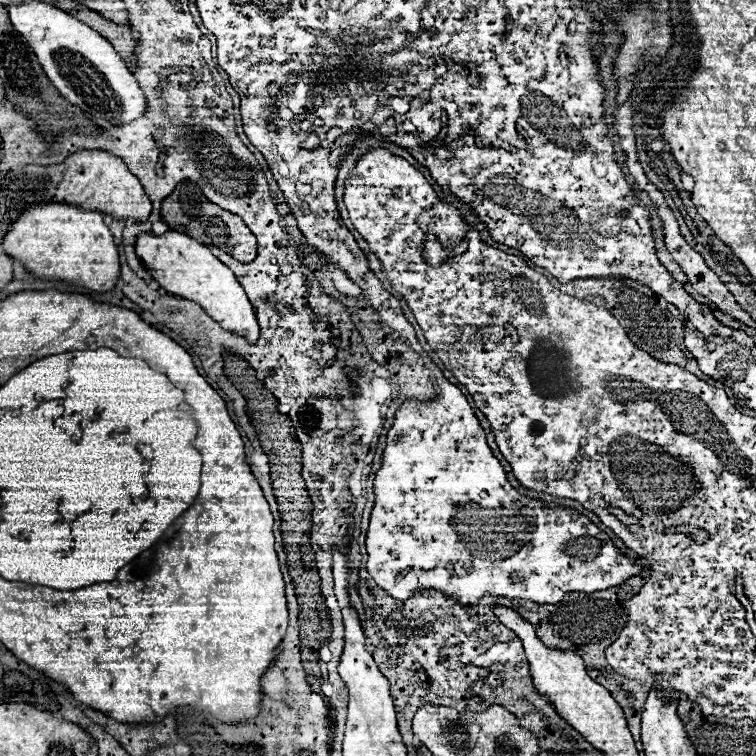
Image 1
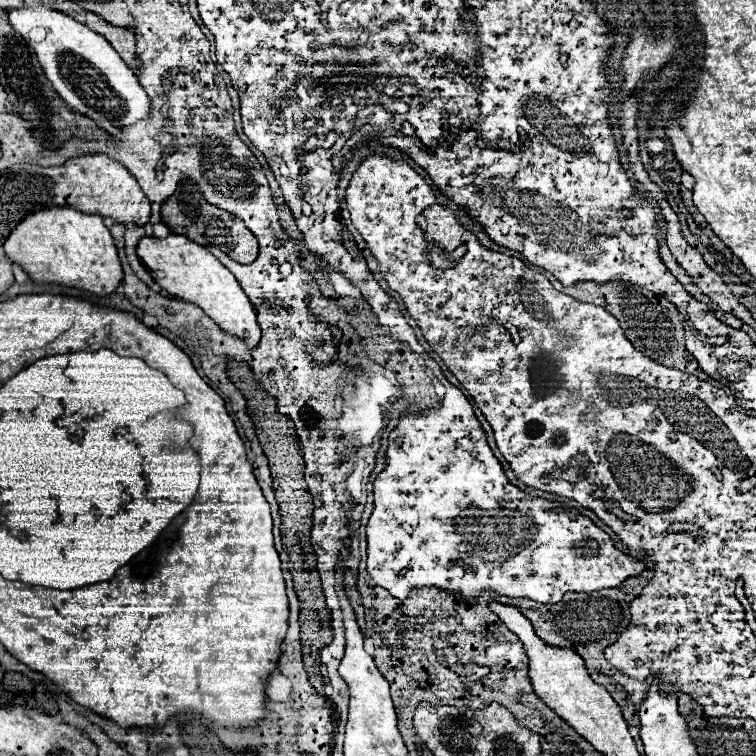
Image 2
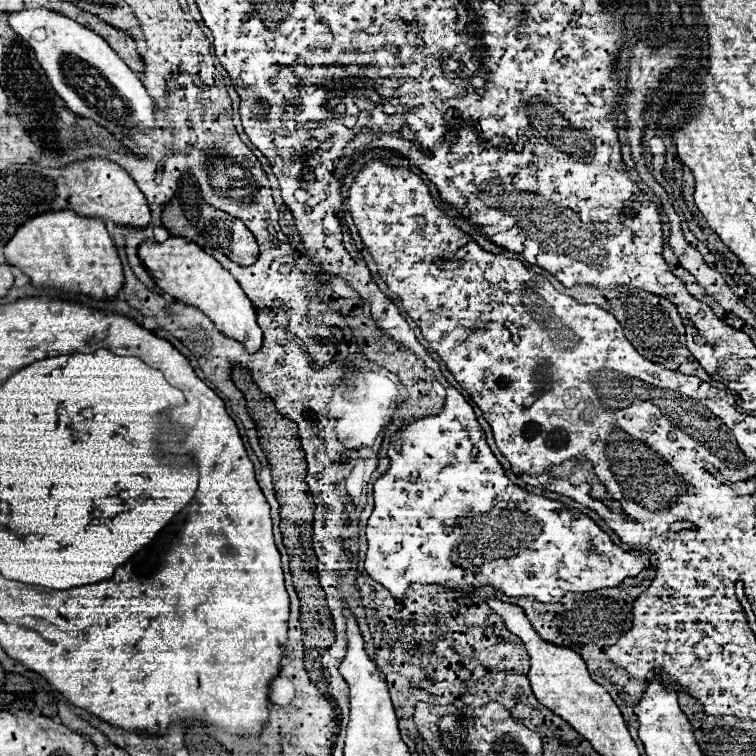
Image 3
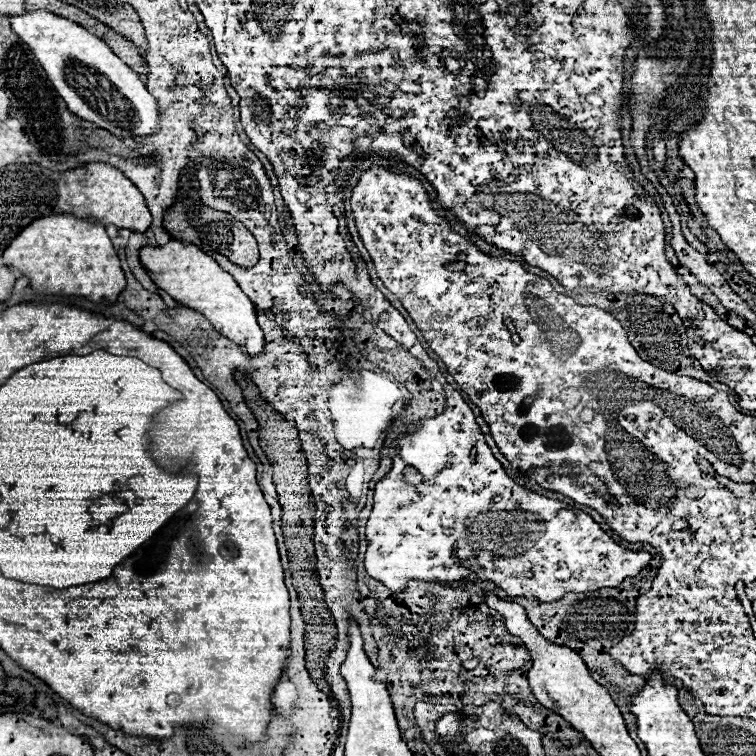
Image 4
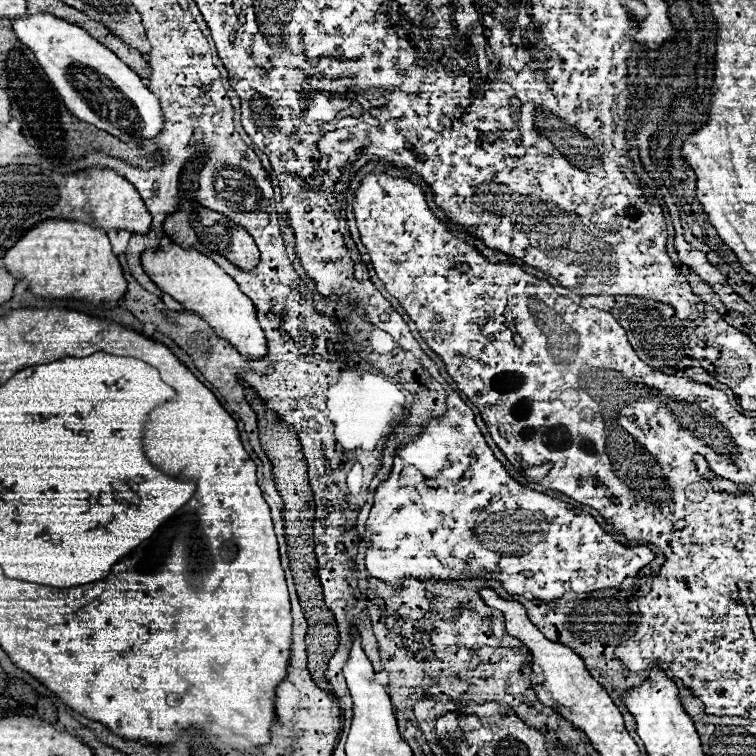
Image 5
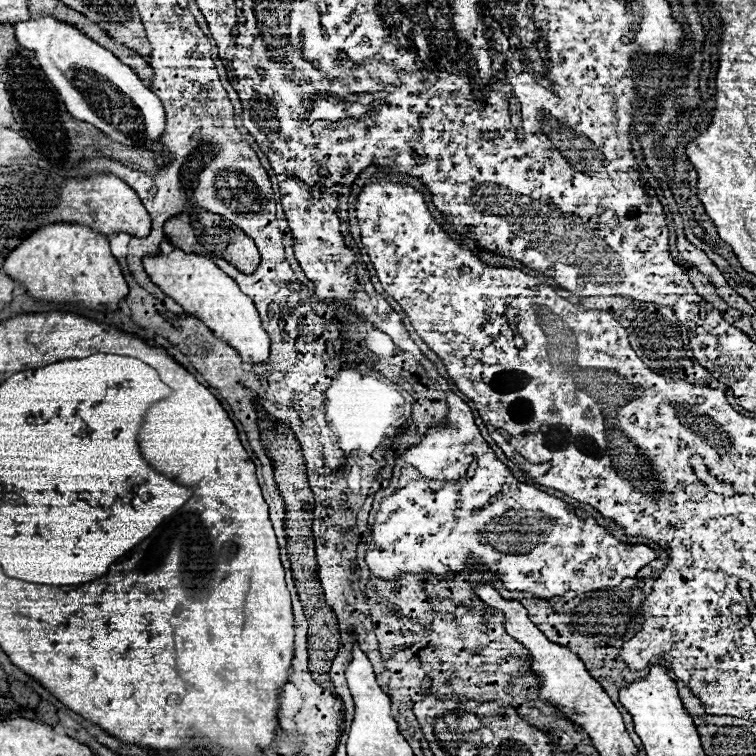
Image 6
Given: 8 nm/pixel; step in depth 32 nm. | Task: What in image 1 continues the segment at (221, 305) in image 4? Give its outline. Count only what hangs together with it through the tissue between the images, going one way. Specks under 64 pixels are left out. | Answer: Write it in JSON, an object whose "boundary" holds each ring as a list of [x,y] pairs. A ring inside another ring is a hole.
{"boundary":[[[142,232],[136,238],[136,254],[140,256],[144,268],[150,272],[150,276],[170,294],[194,300],[200,304],[210,318],[214,318],[222,328],[236,332],[244,338],[248,338],[250,344],[256,344],[260,336],[260,328],[256,322],[254,308],[250,300],[246,298],[246,292],[238,284],[234,272],[222,264],[206,244],[200,244],[198,240],[192,240],[188,234],[172,232],[166,234],[154,234],[154,232]]]}

